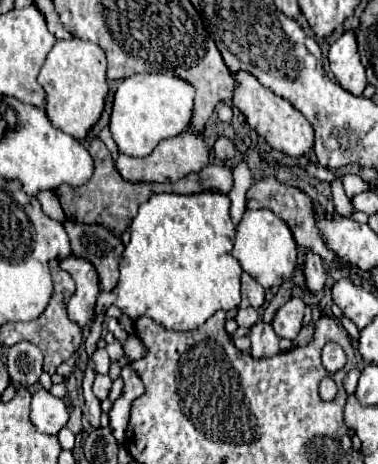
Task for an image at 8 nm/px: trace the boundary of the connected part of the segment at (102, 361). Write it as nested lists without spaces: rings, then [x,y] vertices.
[[[99,347],[99,349],[93,353],[93,357],[91,357],[91,365],[93,365],[95,372],[100,371],[100,367],[102,369],[102,367],[109,367],[109,365],[111,365],[105,347]]]

